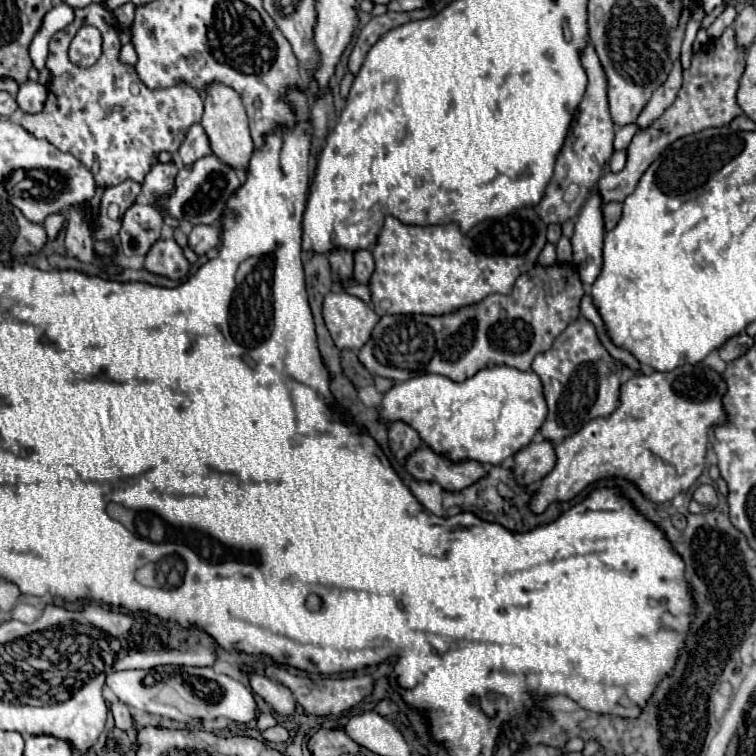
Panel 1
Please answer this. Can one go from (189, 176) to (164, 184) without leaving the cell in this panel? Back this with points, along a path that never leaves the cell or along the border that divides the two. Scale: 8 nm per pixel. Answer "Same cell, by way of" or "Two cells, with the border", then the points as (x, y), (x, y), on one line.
Two cells, with the border (165, 214), (165, 209), (162, 205), (161, 200), (173, 194), (175, 189), (176, 177), (178, 176), (180, 165)

